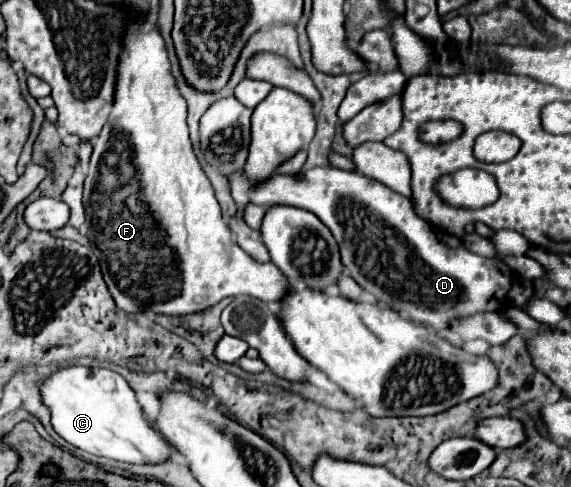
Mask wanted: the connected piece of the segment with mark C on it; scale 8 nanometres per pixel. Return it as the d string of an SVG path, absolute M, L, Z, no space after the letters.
M69 366L41 386L43 402L51 408L55 432L79 450L127 464L163 464L175 458L169 442L145 420L145 412L123 376L107 368Z

